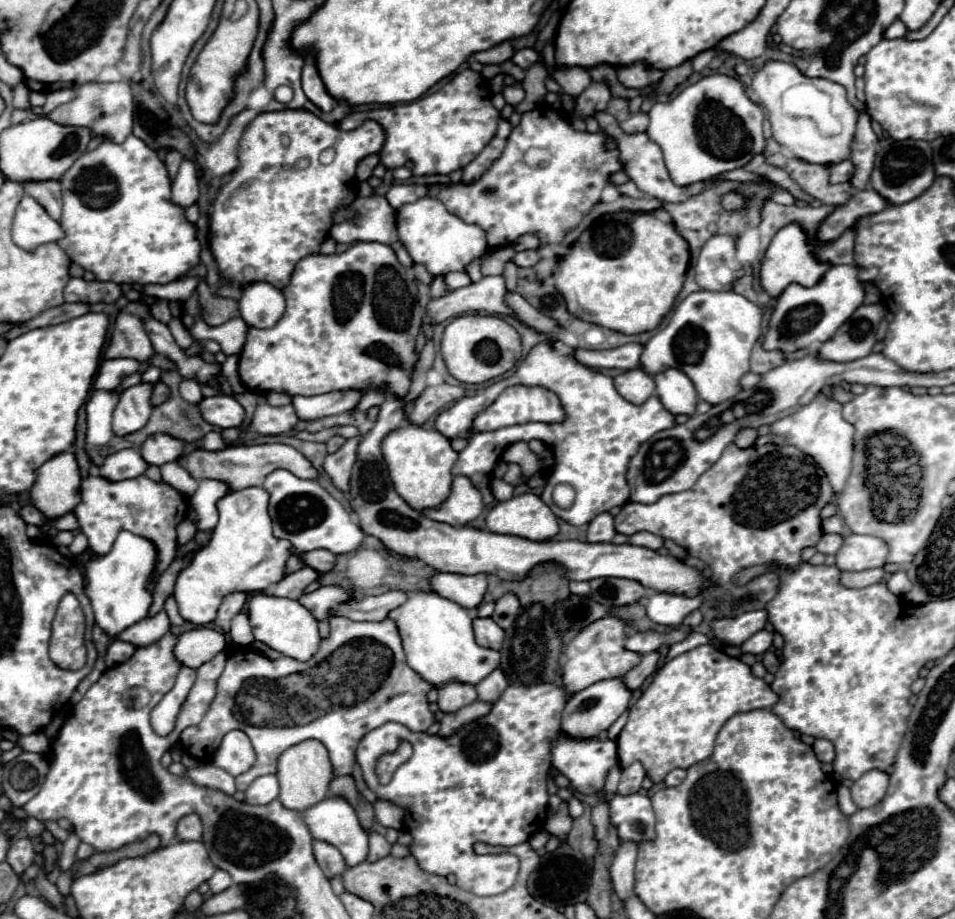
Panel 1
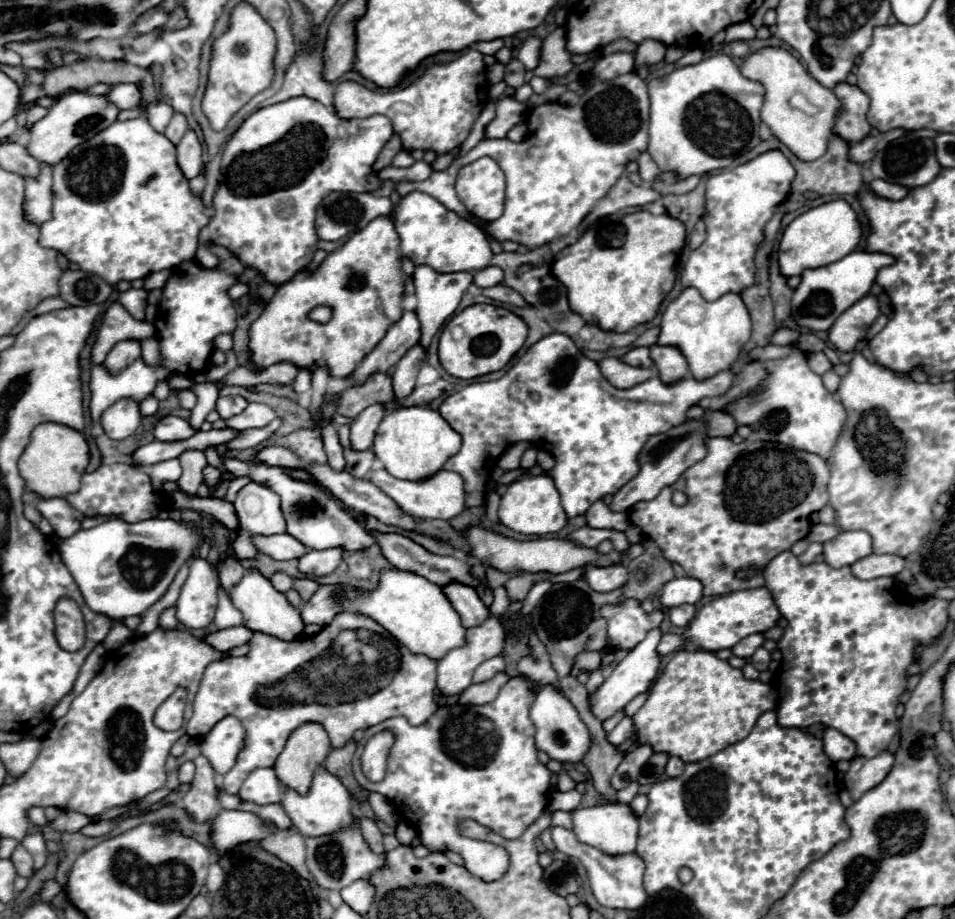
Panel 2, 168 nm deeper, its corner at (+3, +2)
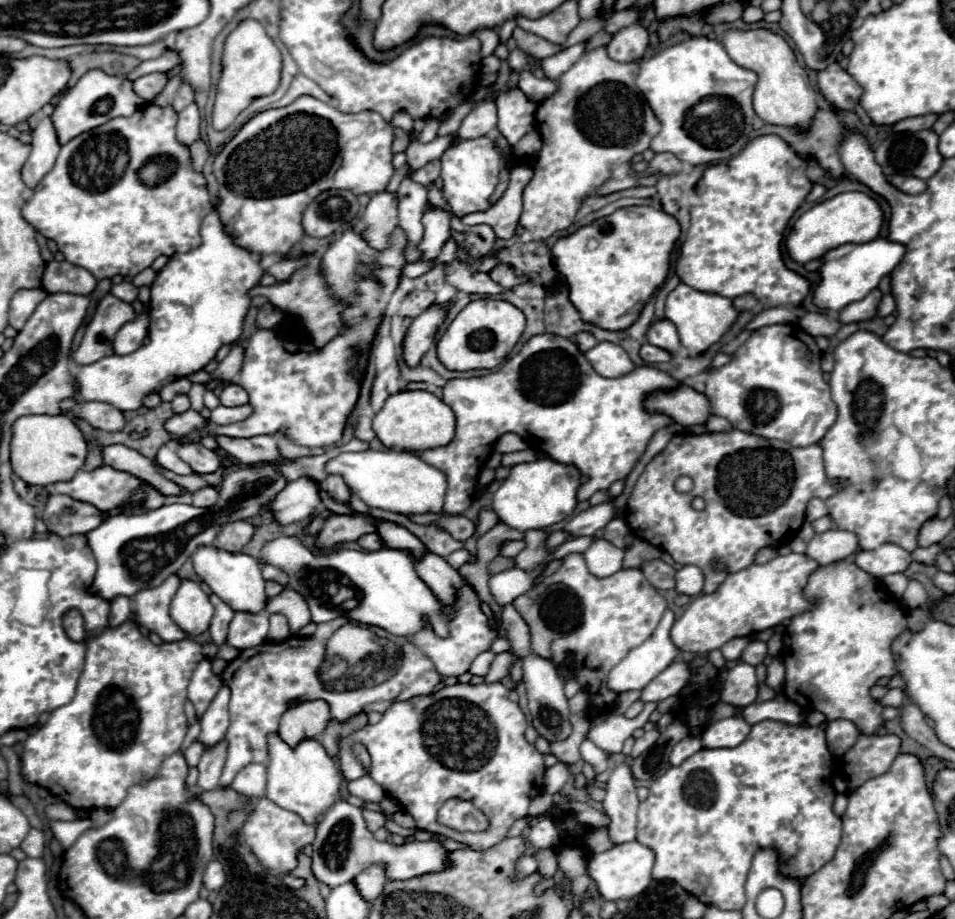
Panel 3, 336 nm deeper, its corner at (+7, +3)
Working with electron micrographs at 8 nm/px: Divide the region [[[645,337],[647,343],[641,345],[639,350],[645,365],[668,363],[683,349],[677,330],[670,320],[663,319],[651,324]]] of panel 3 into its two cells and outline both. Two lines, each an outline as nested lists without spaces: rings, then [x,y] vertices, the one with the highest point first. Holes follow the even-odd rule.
[[[663,319],[651,324],[645,337],[647,343],[657,346],[657,348],[662,348],[673,357],[676,357],[683,349],[677,330],[670,320]]]
[[[650,343],[641,345],[639,356],[645,365],[655,366],[658,365],[658,363],[668,363],[673,358],[670,353],[662,350],[662,348],[657,348],[657,346],[652,346]]]

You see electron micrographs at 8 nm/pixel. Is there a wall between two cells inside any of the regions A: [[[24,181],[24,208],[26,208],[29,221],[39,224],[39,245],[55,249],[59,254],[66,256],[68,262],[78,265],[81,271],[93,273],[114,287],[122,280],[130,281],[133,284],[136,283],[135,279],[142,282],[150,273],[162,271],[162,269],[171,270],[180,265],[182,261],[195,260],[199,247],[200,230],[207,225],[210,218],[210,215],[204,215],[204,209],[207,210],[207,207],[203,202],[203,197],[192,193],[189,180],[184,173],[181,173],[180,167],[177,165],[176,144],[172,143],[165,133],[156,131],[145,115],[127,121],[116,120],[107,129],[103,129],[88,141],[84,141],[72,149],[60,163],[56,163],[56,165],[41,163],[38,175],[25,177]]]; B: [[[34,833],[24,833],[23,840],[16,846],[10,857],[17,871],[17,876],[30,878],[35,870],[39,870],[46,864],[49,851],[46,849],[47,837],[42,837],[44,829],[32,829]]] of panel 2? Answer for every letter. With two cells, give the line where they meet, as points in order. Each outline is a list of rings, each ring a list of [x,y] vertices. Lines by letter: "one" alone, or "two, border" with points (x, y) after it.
A: two, border (53, 165), (51, 216), (39, 224)
B: two, border (19, 843), (29, 852), (34, 870)

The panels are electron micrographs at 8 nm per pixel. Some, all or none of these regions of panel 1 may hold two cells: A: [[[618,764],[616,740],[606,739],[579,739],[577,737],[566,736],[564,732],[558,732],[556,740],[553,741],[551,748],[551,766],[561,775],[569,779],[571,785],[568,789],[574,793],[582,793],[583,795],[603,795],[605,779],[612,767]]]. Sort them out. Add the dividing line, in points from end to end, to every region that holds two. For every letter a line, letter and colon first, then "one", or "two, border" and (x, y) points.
A: one

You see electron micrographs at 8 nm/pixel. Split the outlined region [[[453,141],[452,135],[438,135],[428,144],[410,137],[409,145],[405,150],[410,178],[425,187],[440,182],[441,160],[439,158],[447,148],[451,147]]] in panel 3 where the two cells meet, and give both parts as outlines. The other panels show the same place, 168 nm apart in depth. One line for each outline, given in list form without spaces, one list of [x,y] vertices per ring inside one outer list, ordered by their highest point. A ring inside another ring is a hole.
[[[438,135],[433,142],[423,144],[414,137],[410,137],[409,145],[405,150],[407,165],[410,174],[423,168],[428,162],[439,159],[454,141],[452,135]]]
[[[436,159],[425,164],[420,170],[409,174],[410,178],[420,184],[428,187],[430,184],[438,183],[441,179],[441,160]]]

